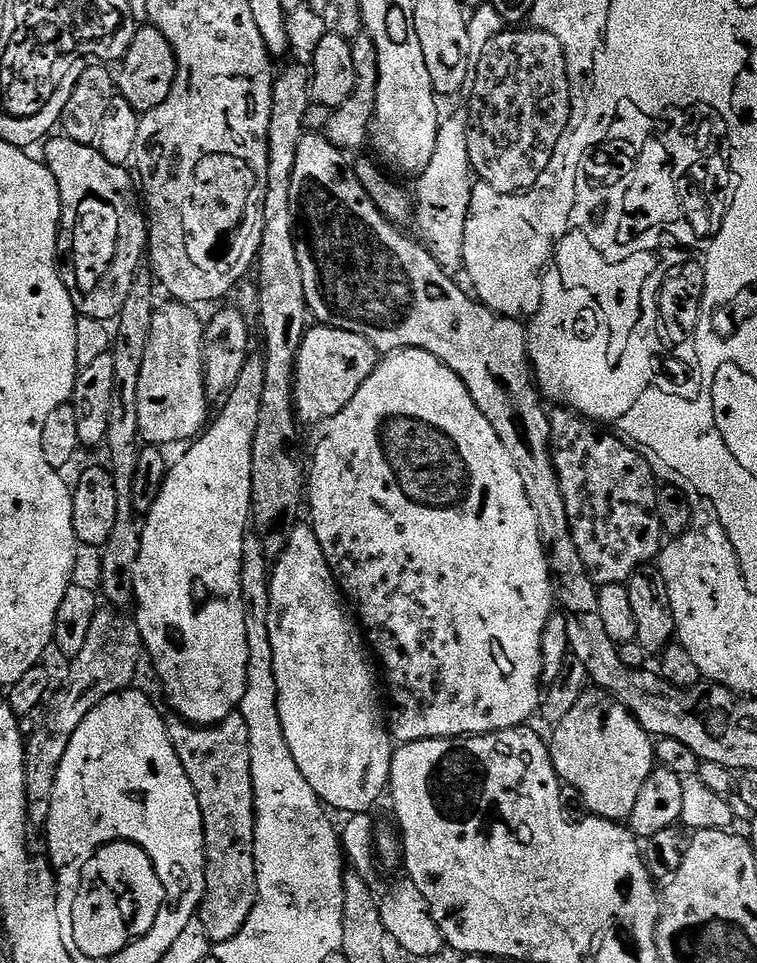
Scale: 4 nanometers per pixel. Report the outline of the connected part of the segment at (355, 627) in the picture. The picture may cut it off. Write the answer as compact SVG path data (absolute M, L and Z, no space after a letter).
M299 526L293 527L291 531L287 533L286 543L279 556L275 557L274 563L276 564L272 568L272 577L268 580L268 597L266 597L266 603L268 605L268 629L270 630L270 650L274 650L274 678L276 679L276 689L278 690L278 718L282 718L282 730L286 734L286 742L290 746L290 752L294 754L294 762L298 762L298 768L302 770L302 774L306 778L306 782L310 782L310 786L314 790L314 794L317 795L319 800L323 801L329 809L337 808L340 812L346 812L345 814L353 813L367 813L372 807L371 804L379 798L380 795L385 795L386 789L388 788L388 779L390 778L390 770L392 769L392 754L394 751L394 737L390 731L389 725L386 723L386 712L380 709L380 696L382 700L382 692L376 689L376 676L372 673L372 664L368 661L370 657L370 648L366 643L365 633L362 631L361 625L354 619L353 613L350 611L349 605L346 603L345 597L340 591L339 584L336 583L335 576L332 575L332 567L326 562L326 554L322 550L322 546L318 542L318 538L314 534L314 530L311 526Z

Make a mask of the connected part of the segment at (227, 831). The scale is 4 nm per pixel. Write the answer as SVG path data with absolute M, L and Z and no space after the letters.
M177 714L166 720L170 742L186 770L186 778L194 786L194 794L198 794L198 806L202 810L204 823L204 869L206 870L206 890L204 902L200 906L198 917L205 927L213 945L234 938L250 918L256 899L255 870L255 818L254 782L250 770L250 730L246 730L246 718L239 714L231 714L216 724L201 726Z

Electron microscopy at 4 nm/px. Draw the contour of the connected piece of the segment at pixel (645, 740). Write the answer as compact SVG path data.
M585 690L574 704L573 709L570 710L570 712L566 714L552 730L552 740L550 736L552 764L556 768L556 773L560 775L561 781L563 781L565 785L573 784L573 786L580 791L580 796L584 799L584 804L588 807L587 811L591 813L591 815L601 816L603 820L614 820L617 822L627 821L634 810L634 802L638 802L638 790L642 790L642 786L646 786L646 778L650 778L653 768L657 767L658 764L656 744L650 733L636 721L635 716L632 715L631 710L629 710L626 705L621 704L615 696L603 690Z

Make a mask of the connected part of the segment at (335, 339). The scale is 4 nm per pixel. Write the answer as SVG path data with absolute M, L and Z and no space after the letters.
M334 324L317 325L305 331L293 384L293 403L299 419L312 424L327 422L342 411L382 359L363 331Z

